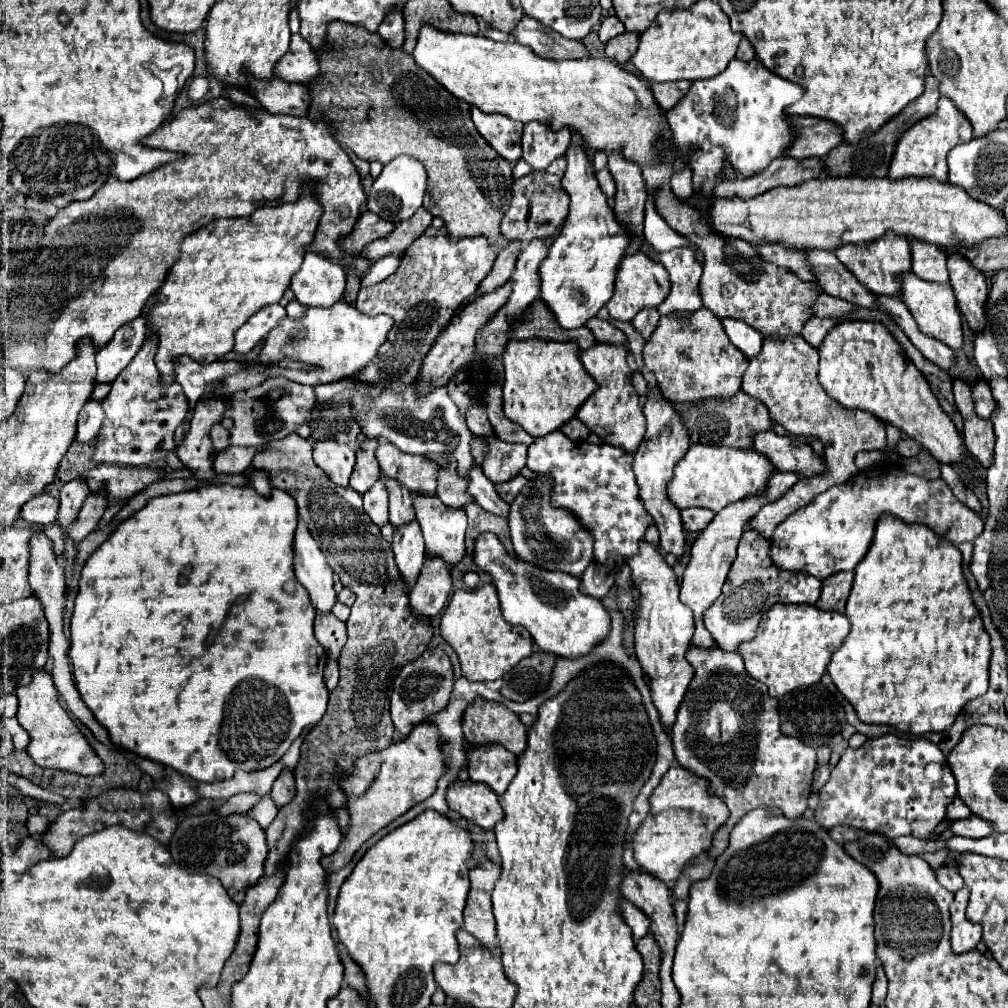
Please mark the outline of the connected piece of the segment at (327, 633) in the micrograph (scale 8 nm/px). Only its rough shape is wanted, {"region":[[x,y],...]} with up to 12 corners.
{"region":[[333,614],[315,618],[315,636],[331,658],[347,640]]}

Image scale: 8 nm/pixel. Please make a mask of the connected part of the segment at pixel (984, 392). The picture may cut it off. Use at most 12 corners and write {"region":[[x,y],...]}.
{"region":[[977,380],[973,390],[975,414],[990,419],[996,401],[989,384]]}

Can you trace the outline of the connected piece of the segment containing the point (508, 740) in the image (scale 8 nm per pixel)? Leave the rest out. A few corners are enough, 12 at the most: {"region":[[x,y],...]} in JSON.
{"region":[[475,700],[463,716],[469,746],[519,756],[527,726],[501,704]]}

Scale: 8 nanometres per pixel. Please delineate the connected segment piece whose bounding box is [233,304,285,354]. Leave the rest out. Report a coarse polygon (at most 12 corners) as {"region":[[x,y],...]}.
{"region":[[281,304],[251,314],[233,352],[251,352],[283,316]]}

